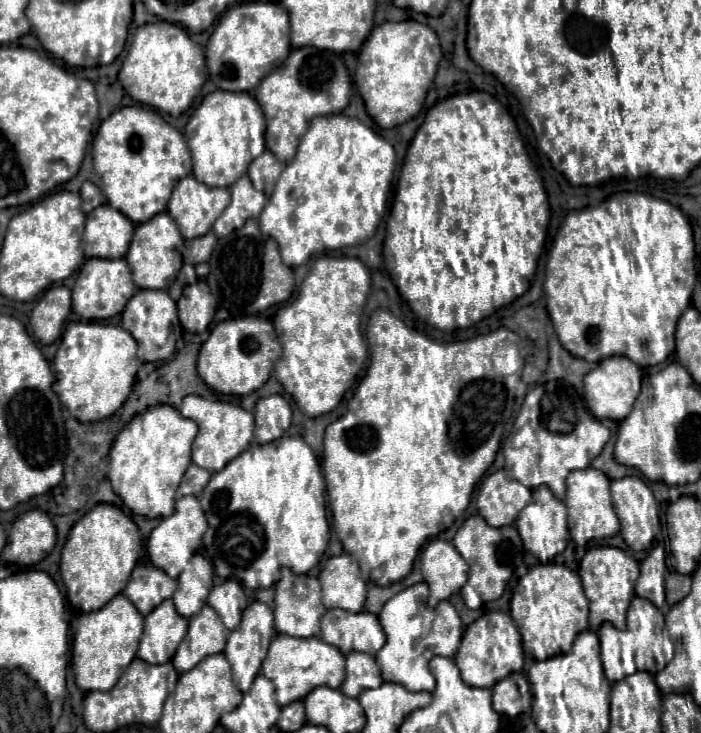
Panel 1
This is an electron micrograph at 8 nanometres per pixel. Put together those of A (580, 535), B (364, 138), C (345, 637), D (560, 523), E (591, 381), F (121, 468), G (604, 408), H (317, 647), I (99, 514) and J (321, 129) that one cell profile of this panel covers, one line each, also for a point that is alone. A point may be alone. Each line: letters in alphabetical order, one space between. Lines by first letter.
A
B J
C
D
E G
F
H
I

